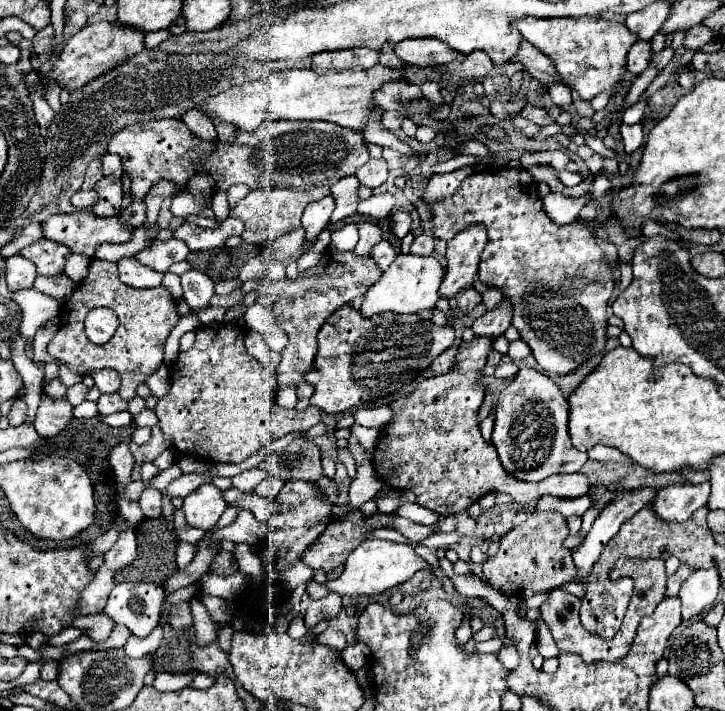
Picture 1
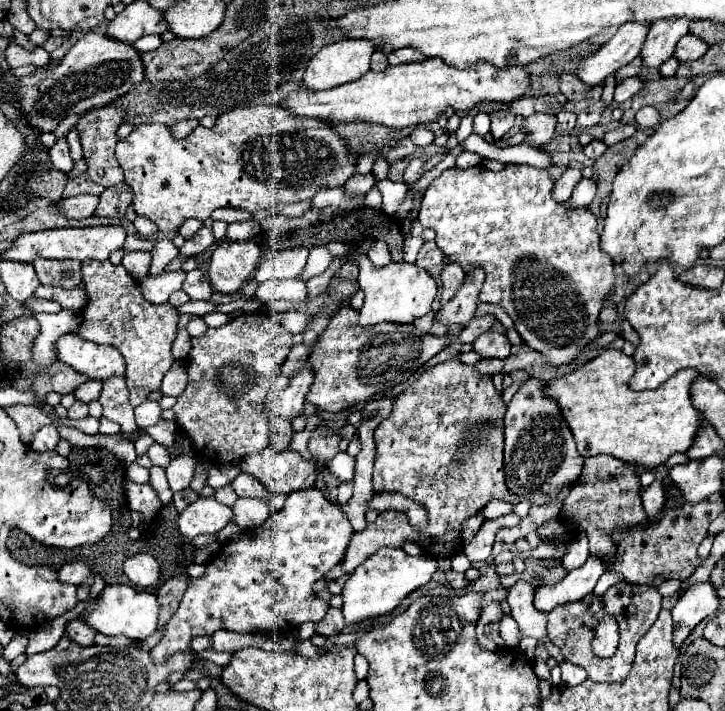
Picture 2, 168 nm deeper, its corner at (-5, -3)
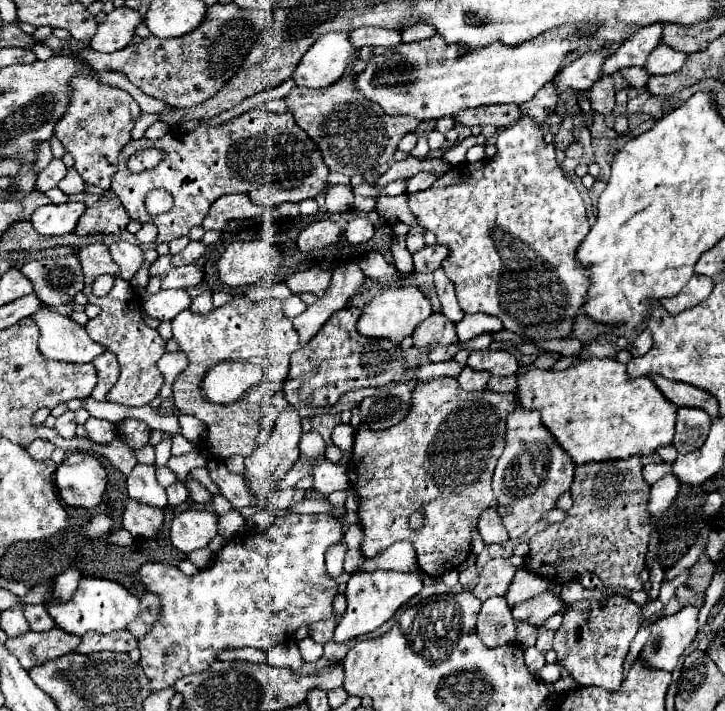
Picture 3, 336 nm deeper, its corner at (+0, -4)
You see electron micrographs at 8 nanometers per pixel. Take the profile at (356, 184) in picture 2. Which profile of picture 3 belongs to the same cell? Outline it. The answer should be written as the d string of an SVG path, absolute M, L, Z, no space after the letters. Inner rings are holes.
M336 185L330 187L326 191L326 201L324 201L324 209L328 213L344 213L348 209L352 209L352 201L354 201L354 193L352 187L344 187L344 185Z

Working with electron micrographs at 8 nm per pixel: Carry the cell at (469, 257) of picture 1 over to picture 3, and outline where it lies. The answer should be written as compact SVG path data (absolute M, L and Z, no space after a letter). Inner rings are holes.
M432 313L422 325L416 327L412 339L418 351L428 351L436 345L452 345L458 341L456 325L442 313Z

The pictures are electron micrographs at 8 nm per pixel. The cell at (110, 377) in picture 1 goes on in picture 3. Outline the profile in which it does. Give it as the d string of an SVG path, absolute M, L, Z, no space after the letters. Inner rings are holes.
M44 303L32 315L40 329L40 353L48 359L68 363L92 363L106 349L92 341L82 325L66 315L50 311Z

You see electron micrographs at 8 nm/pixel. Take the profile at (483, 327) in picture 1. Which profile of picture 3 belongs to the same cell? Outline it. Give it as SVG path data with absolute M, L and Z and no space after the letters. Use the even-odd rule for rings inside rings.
M476 351L468 357L468 367L474 371L488 371L490 375L504 377L514 375L518 371L518 361L508 351Z

